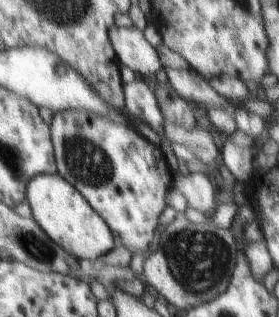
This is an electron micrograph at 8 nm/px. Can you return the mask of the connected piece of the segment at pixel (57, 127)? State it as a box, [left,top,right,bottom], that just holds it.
[50,110,170,255]

